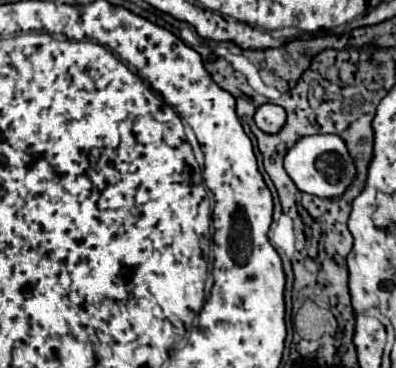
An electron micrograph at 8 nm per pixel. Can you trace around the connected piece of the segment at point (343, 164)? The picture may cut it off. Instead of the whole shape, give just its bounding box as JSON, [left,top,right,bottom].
[285,134,357,198]

